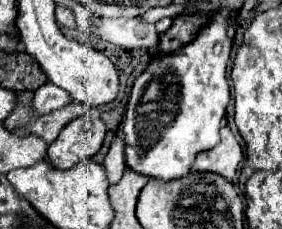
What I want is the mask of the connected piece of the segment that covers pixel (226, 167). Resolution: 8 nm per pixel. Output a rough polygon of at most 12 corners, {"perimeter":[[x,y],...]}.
{"perimeter":[[227,126],[221,142],[197,156],[197,172],[233,180],[243,150]]}

